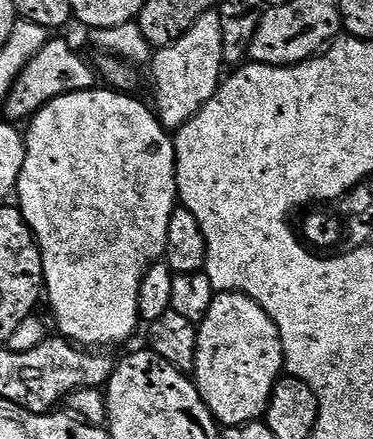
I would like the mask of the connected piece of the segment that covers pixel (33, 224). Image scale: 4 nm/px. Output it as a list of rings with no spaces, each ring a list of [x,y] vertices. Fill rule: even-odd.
[[[99,87],[96,89],[89,89],[88,91],[80,91],[79,93],[69,93],[68,95],[60,95],[56,99],[52,99],[41,109],[39,113],[35,113],[32,120],[29,122],[30,130],[25,130],[24,136],[26,138],[26,154],[24,155],[24,167],[18,176],[18,184],[16,186],[16,200],[17,208],[22,211],[22,218],[26,220],[34,238],[38,241],[38,250],[42,256],[42,279],[44,282],[44,297],[45,300],[50,300],[50,309],[54,312],[54,321],[58,324],[57,332],[65,337],[67,341],[79,347],[106,347],[102,345],[118,345],[121,341],[126,341],[140,326],[140,318],[138,315],[138,296],[140,295],[140,283],[142,277],[146,274],[146,270],[151,265],[155,264],[165,254],[166,244],[168,243],[168,223],[170,216],[173,215],[176,206],[179,204],[178,200],[178,184],[176,183],[176,155],[174,154],[174,138],[163,127],[162,122],[158,120],[158,114],[149,104],[145,105],[142,101],[137,101],[137,96],[129,93],[120,93],[109,87]]]

